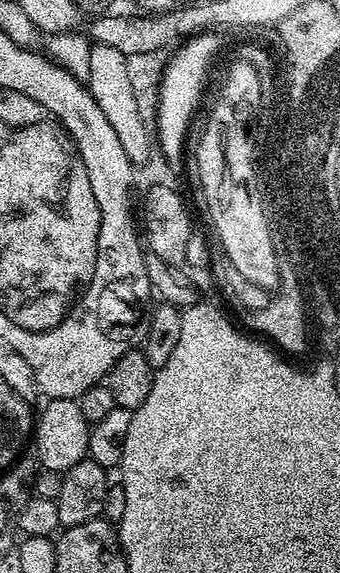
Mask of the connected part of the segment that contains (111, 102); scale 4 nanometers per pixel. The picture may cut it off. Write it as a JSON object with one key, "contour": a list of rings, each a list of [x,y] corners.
{"contour":[[[109,49],[104,55],[94,53],[90,61],[92,75],[88,82],[90,94],[96,99],[100,111],[104,111],[104,119],[112,123],[112,131],[116,131],[116,139],[120,139],[120,147],[124,147],[124,155],[128,155],[131,163],[146,161],[152,149],[152,129],[146,126],[142,118],[142,109],[138,106],[138,97],[134,94],[134,81],[130,78],[131,62],[124,54]]]}

